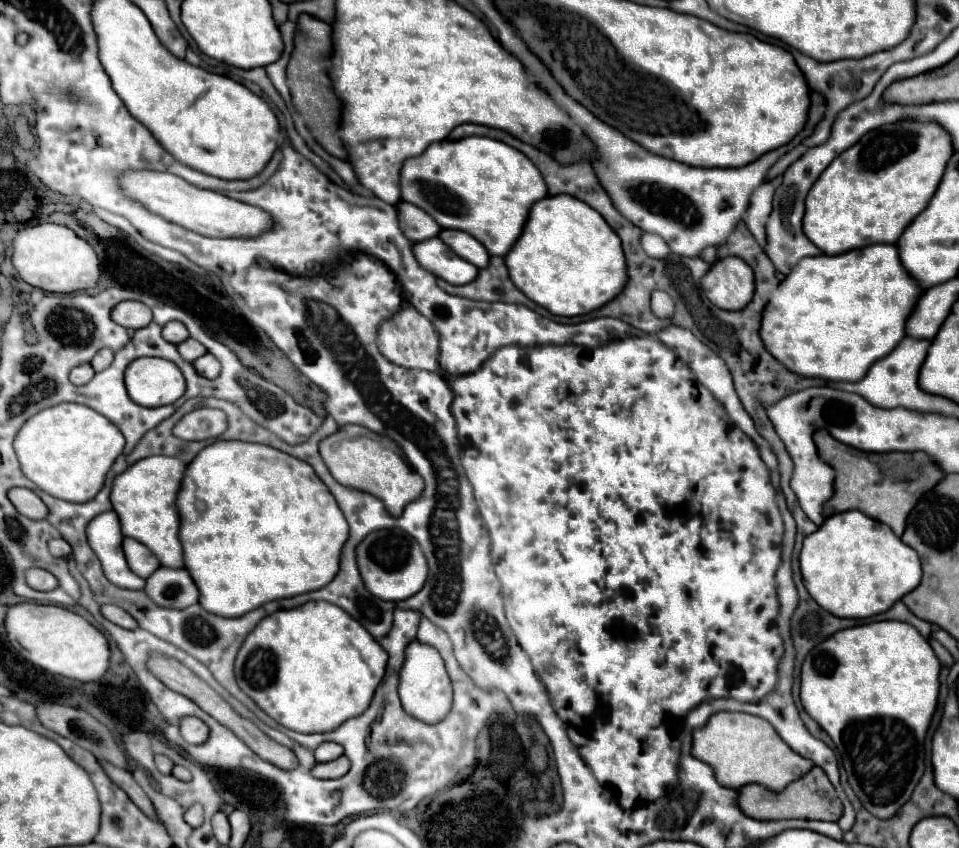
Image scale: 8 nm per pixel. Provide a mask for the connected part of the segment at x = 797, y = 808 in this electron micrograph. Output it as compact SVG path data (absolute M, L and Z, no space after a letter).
M814 766L808 774L788 784L782 792L772 792L760 784L746 784L738 788L736 806L756 820L782 820L782 818L806 818L806 820L830 820L836 822L842 816L842 802L838 800L834 786L822 768Z

